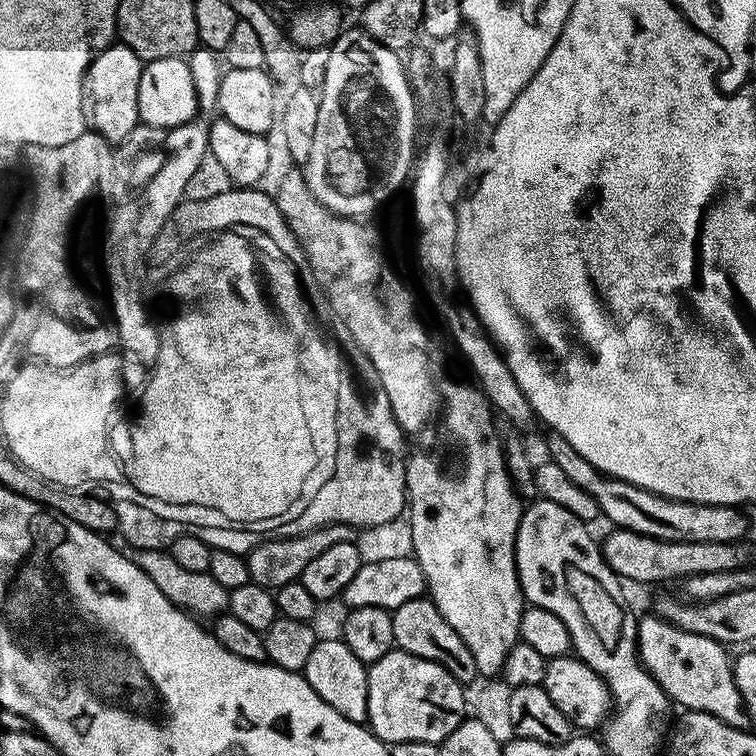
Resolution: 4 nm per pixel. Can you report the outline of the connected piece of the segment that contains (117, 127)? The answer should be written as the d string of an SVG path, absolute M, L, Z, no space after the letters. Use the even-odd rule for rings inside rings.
M113 42L96 53L82 82L82 114L91 131L99 132L109 142L127 141L131 137L133 130L141 123L138 82L142 78L144 65L145 61L122 42Z

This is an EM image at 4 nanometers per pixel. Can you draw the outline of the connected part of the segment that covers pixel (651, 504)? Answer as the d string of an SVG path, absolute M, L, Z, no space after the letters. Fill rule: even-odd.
M555 434L549 435L548 453L550 459L558 465L574 482L574 486L582 486L598 502L600 515L609 520L616 528L625 528L628 532L637 532L659 540L677 540L678 542L740 542L745 539L744 531L748 528L748 520L741 509L727 504L690 504L687 500L669 500L657 492L648 492L628 484L625 480L602 478L601 473L593 468L566 438Z

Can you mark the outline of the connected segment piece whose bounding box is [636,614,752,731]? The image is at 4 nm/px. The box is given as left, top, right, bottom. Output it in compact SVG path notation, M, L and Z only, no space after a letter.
M649 614L642 616L636 625L636 646L640 663L673 703L687 711L712 714L735 729L747 731L751 727L752 721L734 682L730 656L722 644Z

